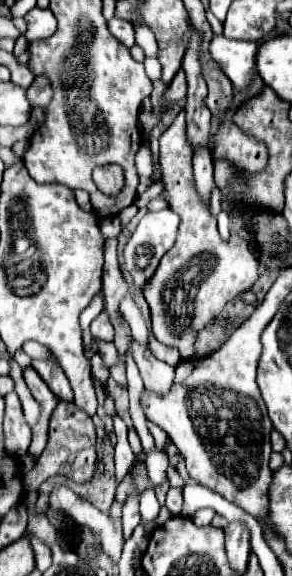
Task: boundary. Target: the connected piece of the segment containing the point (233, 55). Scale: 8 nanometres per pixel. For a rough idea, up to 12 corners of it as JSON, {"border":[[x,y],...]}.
{"border":[[214,35],[208,51],[242,89],[252,81],[256,43]]}

